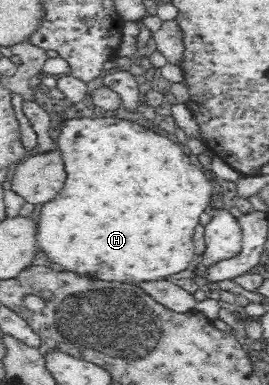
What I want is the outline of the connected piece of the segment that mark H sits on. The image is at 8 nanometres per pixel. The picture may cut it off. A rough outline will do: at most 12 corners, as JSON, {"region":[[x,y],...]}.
{"region":[[128,117],[67,120],[42,252],[102,280],[186,270],[214,198]]}

